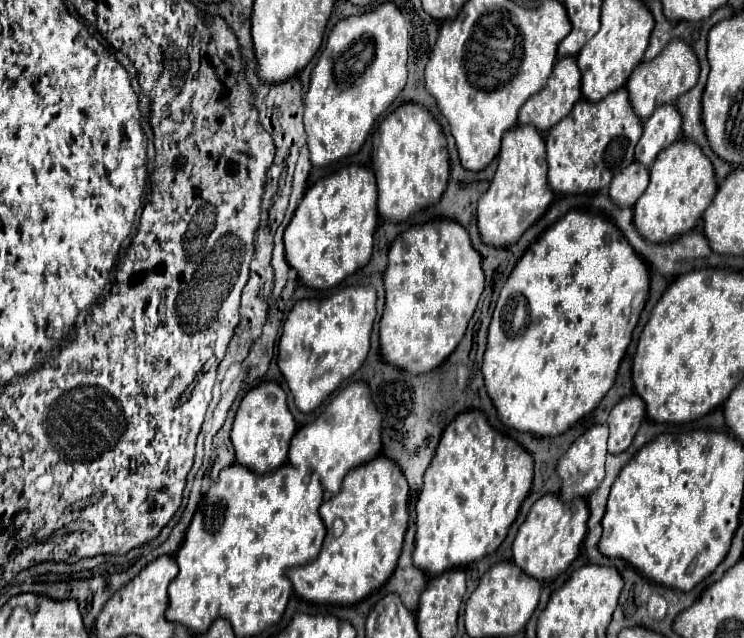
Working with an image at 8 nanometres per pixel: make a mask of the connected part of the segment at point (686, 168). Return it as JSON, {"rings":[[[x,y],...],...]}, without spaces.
{"rings":[[[680,139],[664,149],[650,167],[650,185],[634,205],[634,225],[646,241],[668,243],[692,231],[716,193],[716,179],[710,159],[692,141]]]}

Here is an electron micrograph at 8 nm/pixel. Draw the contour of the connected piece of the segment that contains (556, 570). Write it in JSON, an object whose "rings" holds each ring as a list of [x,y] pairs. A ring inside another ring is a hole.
{"rings":[[[556,495],[540,497],[526,521],[520,525],[518,535],[512,545],[512,559],[514,563],[530,577],[538,581],[552,581],[558,577],[580,553],[580,545],[586,535],[586,521],[588,521],[588,505],[584,499],[574,499],[572,503],[560,501]]]}

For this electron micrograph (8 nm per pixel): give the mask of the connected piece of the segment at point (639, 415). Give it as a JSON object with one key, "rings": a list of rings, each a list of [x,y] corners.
{"rings":[[[634,393],[624,397],[620,403],[616,403],[608,415],[608,451],[610,453],[622,453],[630,447],[638,427],[644,419],[644,401]]]}

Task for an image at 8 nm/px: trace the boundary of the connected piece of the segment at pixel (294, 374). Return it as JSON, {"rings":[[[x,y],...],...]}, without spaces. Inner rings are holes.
{"rings":[[[346,287],[324,301],[296,301],[282,327],[278,367],[302,413],[314,411],[322,401],[364,363],[370,349],[370,331],[376,317],[376,289]]]}

